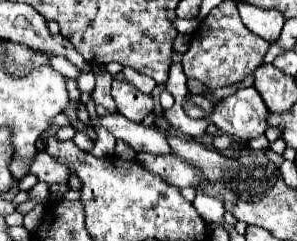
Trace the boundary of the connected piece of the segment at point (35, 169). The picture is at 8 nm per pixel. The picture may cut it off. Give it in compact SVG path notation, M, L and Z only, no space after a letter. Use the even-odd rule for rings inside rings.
M38 151L34 161L28 165L28 173L36 175L38 181L44 181L48 185L52 183L64 183L70 177L70 169L54 159L50 159L50 155L46 155L46 151Z

